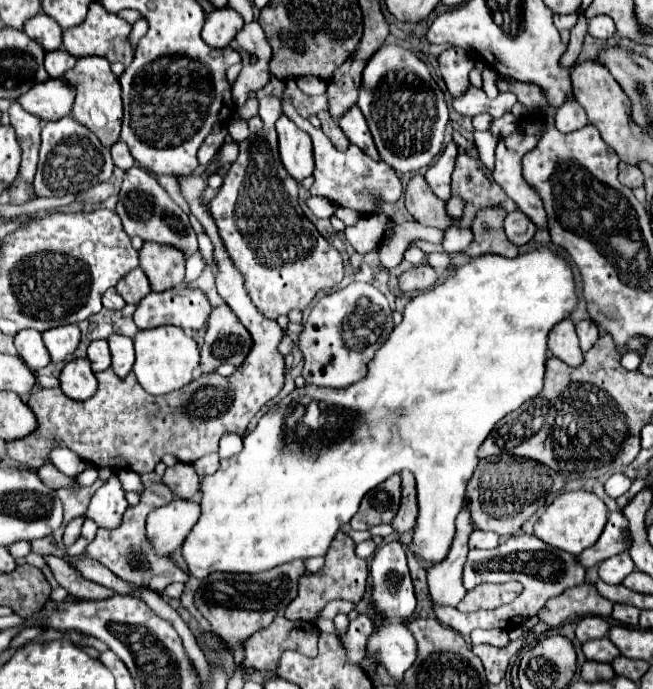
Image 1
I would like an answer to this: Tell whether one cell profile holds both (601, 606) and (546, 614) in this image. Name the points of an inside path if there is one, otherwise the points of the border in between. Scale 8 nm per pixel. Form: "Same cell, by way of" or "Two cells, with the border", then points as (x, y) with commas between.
Same cell, by way of (592, 608)

